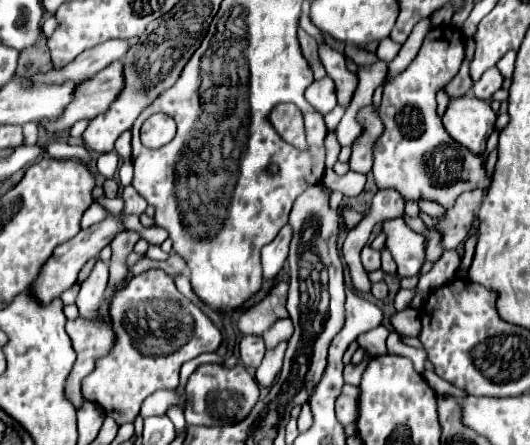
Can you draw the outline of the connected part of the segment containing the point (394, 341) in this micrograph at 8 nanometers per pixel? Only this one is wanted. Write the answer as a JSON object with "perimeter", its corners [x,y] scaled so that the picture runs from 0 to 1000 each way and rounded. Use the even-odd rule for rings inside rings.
{"perimeter":[[[736,744],[728,775],[732,775],[732,793],[740,793],[740,798],[762,798],[762,802],[774,802],[774,807],[777,807],[777,816],[781,816],[781,825],[785,825],[785,834],[792,834],[792,838],[800,834],[804,789],[789,789],[789,784],[781,784],[781,780],[774,780],[774,775],[758,771],[758,762],[755,762],[755,753],[751,753],[747,744]],[[789,802],[792,802],[792,811],[781,811],[781,807],[789,807]]]}

